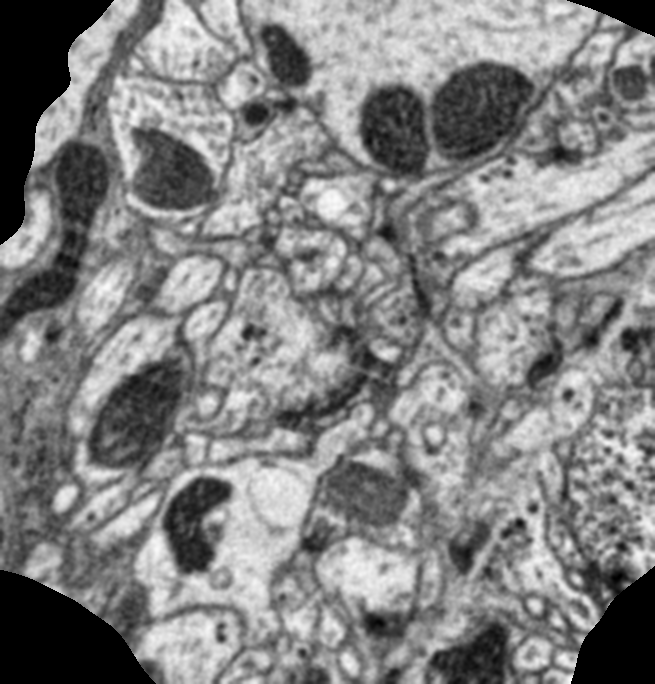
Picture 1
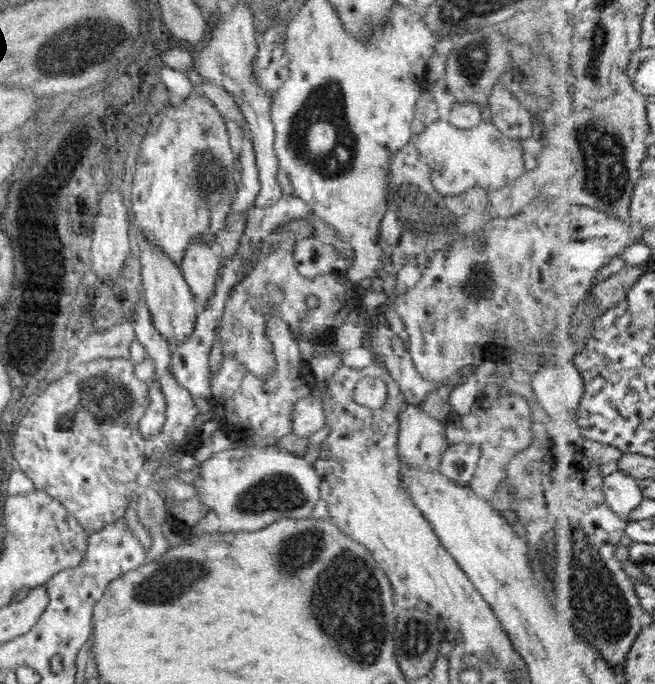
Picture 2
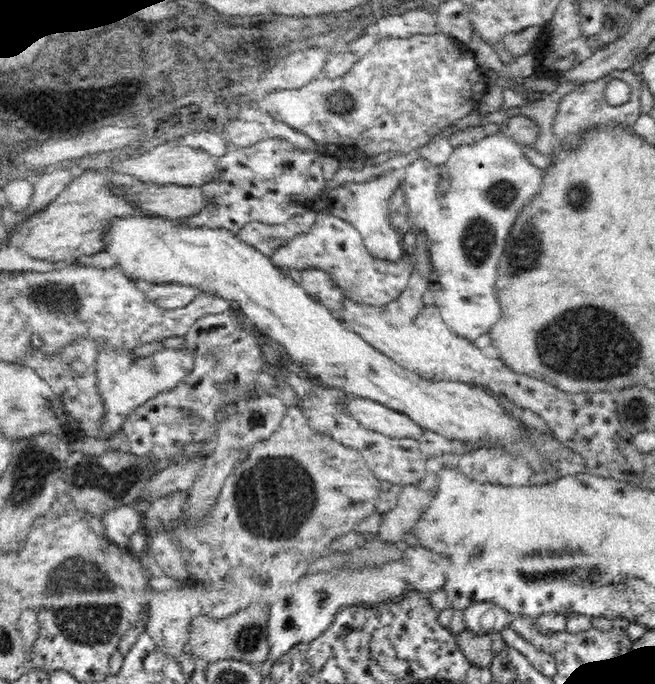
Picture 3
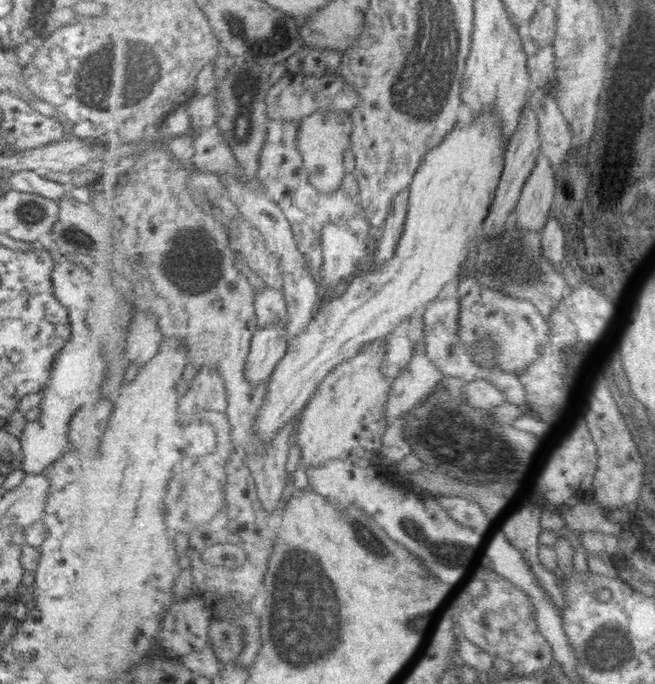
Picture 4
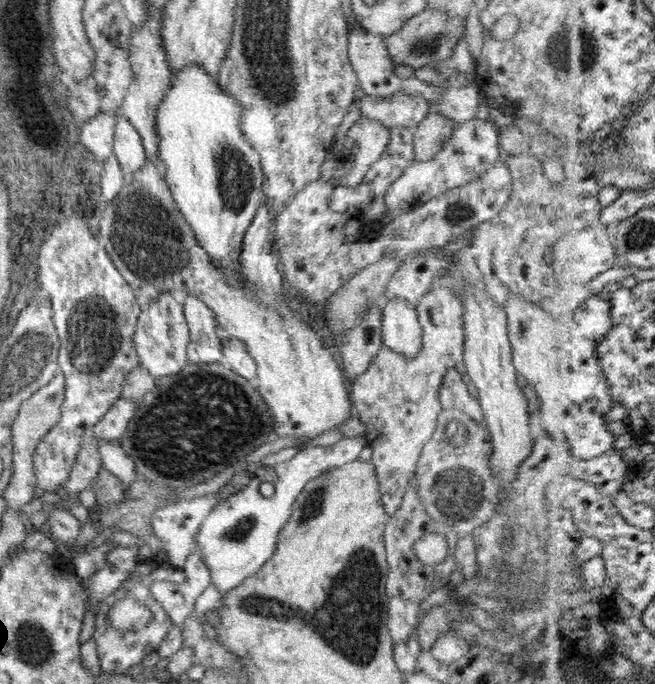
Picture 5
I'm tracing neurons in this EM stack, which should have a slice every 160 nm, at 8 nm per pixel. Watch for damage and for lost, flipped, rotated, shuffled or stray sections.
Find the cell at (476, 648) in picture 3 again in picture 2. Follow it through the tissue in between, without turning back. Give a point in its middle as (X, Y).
(639, 467)

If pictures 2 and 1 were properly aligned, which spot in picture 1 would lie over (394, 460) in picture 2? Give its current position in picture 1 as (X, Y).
(446, 276)

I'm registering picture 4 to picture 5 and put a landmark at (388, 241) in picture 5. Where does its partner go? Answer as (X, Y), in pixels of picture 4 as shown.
(283, 251)

